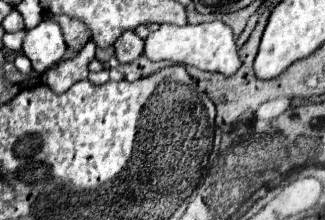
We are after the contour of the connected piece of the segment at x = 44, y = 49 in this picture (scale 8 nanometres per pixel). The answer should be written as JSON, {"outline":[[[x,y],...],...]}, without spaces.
{"outline":[[[44,18],[36,28],[26,32],[22,52],[30,58],[32,68],[40,74],[58,64],[66,52],[66,42],[62,38],[60,26]]]}

